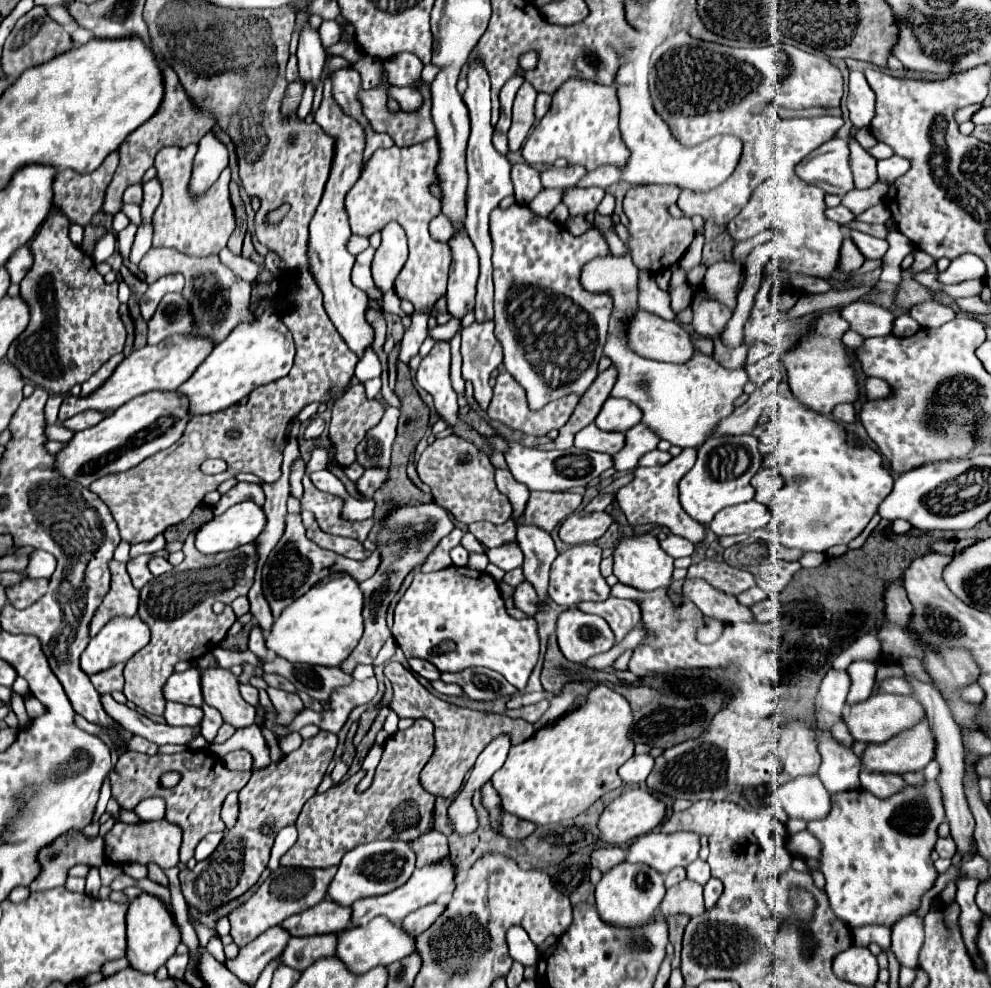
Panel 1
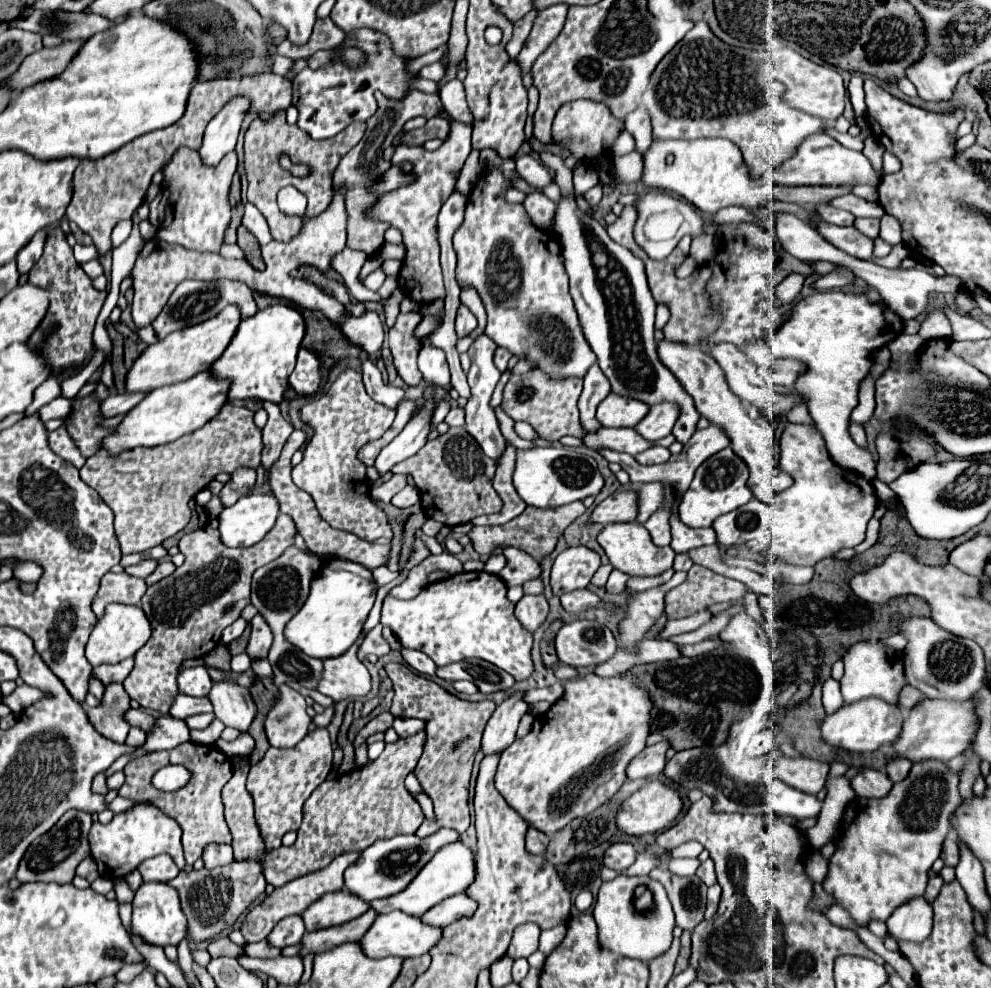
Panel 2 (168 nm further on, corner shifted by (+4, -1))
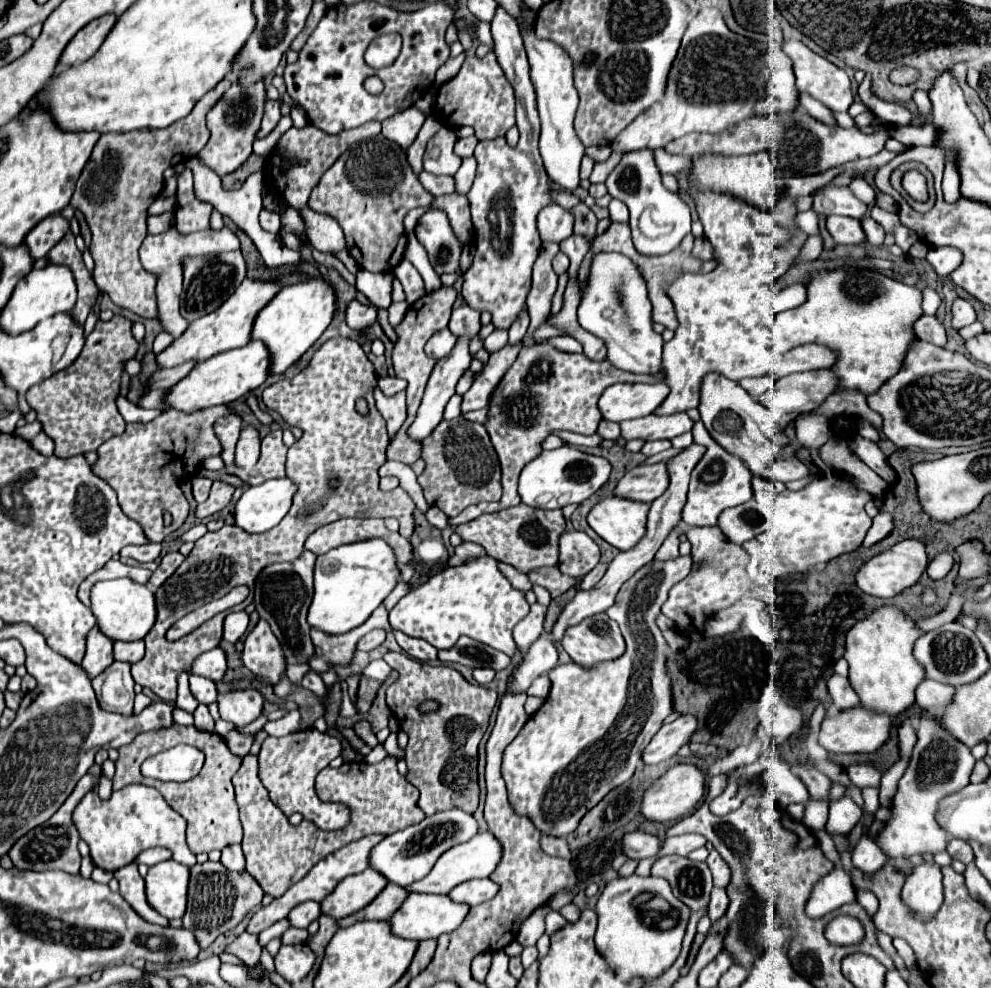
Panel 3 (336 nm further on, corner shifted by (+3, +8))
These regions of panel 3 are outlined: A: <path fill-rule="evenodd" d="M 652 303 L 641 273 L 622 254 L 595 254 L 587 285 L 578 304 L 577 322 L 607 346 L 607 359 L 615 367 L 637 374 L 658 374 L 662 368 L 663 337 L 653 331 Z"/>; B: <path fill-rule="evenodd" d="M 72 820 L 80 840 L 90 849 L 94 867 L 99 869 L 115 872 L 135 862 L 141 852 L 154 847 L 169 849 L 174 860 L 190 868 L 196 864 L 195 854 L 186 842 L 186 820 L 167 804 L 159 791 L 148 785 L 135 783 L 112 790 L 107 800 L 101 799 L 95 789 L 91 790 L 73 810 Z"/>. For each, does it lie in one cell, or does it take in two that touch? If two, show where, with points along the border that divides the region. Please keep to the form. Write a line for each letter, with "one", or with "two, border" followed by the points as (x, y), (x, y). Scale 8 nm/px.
A: one
B: one

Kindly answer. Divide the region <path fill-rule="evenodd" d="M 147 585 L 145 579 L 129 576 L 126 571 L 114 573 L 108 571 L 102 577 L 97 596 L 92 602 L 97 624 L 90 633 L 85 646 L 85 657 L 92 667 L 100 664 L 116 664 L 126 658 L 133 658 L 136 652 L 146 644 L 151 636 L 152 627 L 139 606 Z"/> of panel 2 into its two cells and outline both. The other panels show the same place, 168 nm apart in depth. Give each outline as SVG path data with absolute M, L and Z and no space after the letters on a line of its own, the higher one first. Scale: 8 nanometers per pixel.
M108 571L102 577L97 596L92 602L93 612L99 619L104 616L105 608L111 604L138 606L146 589L143 578L129 576L126 571L120 574Z
M111 604L105 608L104 616L97 619L85 646L85 657L92 667L100 664L116 664L133 658L151 636L152 627L141 606Z

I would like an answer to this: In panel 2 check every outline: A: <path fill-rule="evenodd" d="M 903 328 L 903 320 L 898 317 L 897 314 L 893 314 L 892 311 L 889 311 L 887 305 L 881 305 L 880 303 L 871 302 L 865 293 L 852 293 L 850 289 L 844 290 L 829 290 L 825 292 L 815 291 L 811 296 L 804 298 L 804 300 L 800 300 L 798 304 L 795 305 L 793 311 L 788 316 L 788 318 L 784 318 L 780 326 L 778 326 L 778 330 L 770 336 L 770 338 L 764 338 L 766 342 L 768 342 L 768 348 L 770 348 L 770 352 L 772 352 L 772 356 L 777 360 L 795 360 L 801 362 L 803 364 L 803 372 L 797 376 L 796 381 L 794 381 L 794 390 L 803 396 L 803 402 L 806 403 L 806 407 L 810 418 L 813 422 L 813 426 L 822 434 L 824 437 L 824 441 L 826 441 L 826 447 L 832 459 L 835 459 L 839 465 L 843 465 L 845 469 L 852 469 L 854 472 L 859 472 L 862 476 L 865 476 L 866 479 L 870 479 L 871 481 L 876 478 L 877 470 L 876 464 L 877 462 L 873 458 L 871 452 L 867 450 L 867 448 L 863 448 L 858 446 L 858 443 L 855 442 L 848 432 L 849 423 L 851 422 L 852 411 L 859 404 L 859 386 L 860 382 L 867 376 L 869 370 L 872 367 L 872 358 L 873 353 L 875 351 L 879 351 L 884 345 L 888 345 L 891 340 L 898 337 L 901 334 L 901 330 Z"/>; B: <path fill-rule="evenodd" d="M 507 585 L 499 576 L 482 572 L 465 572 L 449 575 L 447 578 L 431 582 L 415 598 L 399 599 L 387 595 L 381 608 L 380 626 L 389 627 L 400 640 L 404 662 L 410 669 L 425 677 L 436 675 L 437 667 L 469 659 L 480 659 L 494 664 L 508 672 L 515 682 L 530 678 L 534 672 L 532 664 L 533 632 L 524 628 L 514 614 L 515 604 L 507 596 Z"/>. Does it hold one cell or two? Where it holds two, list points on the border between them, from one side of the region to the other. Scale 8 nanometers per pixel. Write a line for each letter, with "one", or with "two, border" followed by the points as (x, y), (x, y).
A: one
B: two, border (402, 648), (406, 647), (423, 651), (437, 666)

